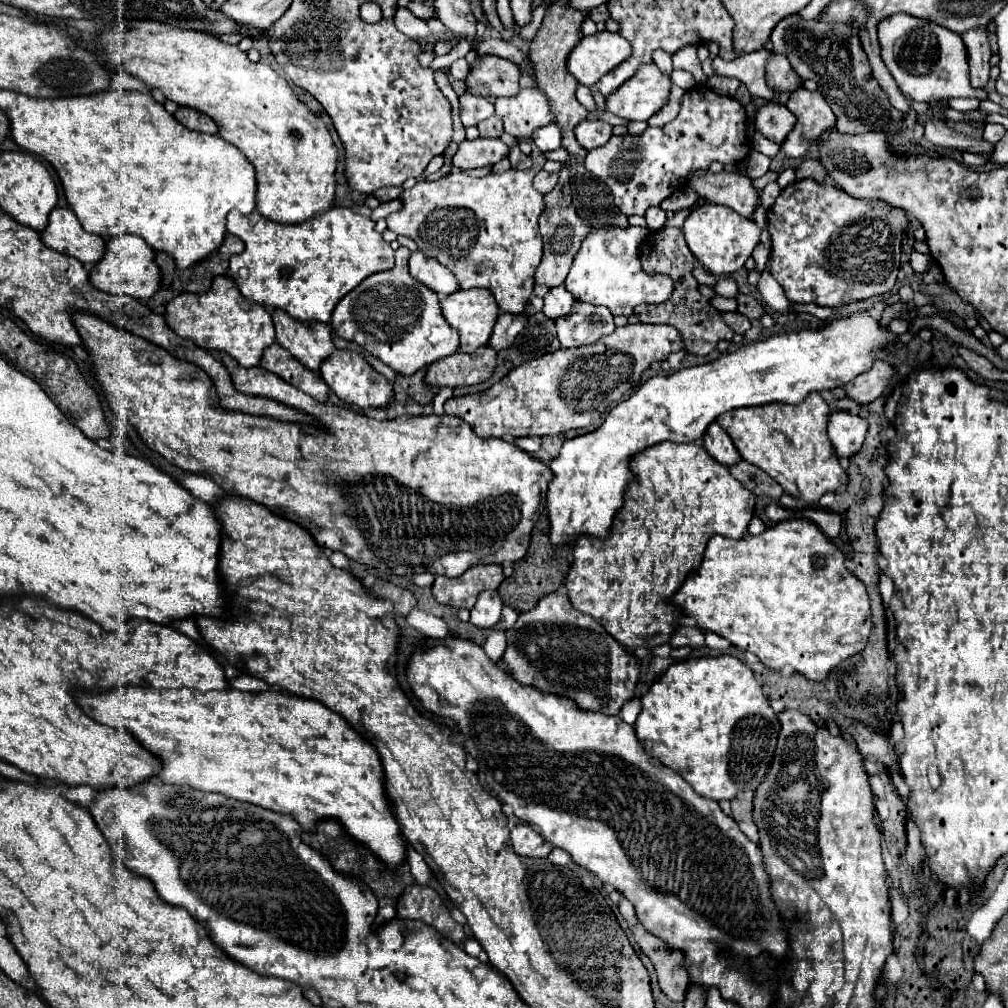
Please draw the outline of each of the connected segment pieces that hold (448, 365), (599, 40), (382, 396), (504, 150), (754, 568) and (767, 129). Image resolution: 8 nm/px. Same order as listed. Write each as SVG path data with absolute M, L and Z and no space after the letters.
M479 347L475 353L457 353L441 363L427 367L425 383L431 387L463 387L487 381L493 375L497 353L493 349Z
M597 31L595 35L585 35L573 47L567 59L567 71L581 85L595 85L601 75L609 73L617 63L623 63L629 57L631 45L621 39L617 33Z
M337 349L325 363L321 365L321 379L329 385L329 389L347 405L357 405L361 409L369 407L387 407L393 403L393 385L377 373L359 353Z
M479 137L475 141L465 139L453 157L453 165L463 171L477 167L493 167L507 155L509 147L501 139L485 139L485 137Z
M805 519L781 521L761 535L739 541L715 535L705 549L703 563L673 595L673 605L695 617L705 631L729 639L735 647L755 653L763 665L779 671L785 665L811 681L823 681L847 657L861 653L873 631L865 585L845 567L843 553Z
M779 103L763 105L755 115L755 129L775 143L783 143L787 133L793 129L793 113Z

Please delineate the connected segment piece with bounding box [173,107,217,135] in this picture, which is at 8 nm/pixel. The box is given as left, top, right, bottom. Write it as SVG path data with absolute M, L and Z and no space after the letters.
M179 107L175 113L177 121L181 125L185 125L187 129L191 131L203 131L203 133L217 133L217 125L213 123L213 119L201 111L195 111L195 109L189 109L189 107Z

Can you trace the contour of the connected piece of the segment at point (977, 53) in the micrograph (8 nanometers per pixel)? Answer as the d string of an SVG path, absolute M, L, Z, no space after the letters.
M973 29L973 31L965 31L961 37L969 53L971 87L985 87L989 81L989 59L991 59L987 31Z

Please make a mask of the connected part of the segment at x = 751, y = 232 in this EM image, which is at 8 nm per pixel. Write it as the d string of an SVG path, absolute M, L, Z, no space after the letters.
M705 203L689 213L683 225L685 241L691 253L715 275L731 275L739 271L751 257L753 249L759 245L761 229L753 219L745 219L725 205Z

